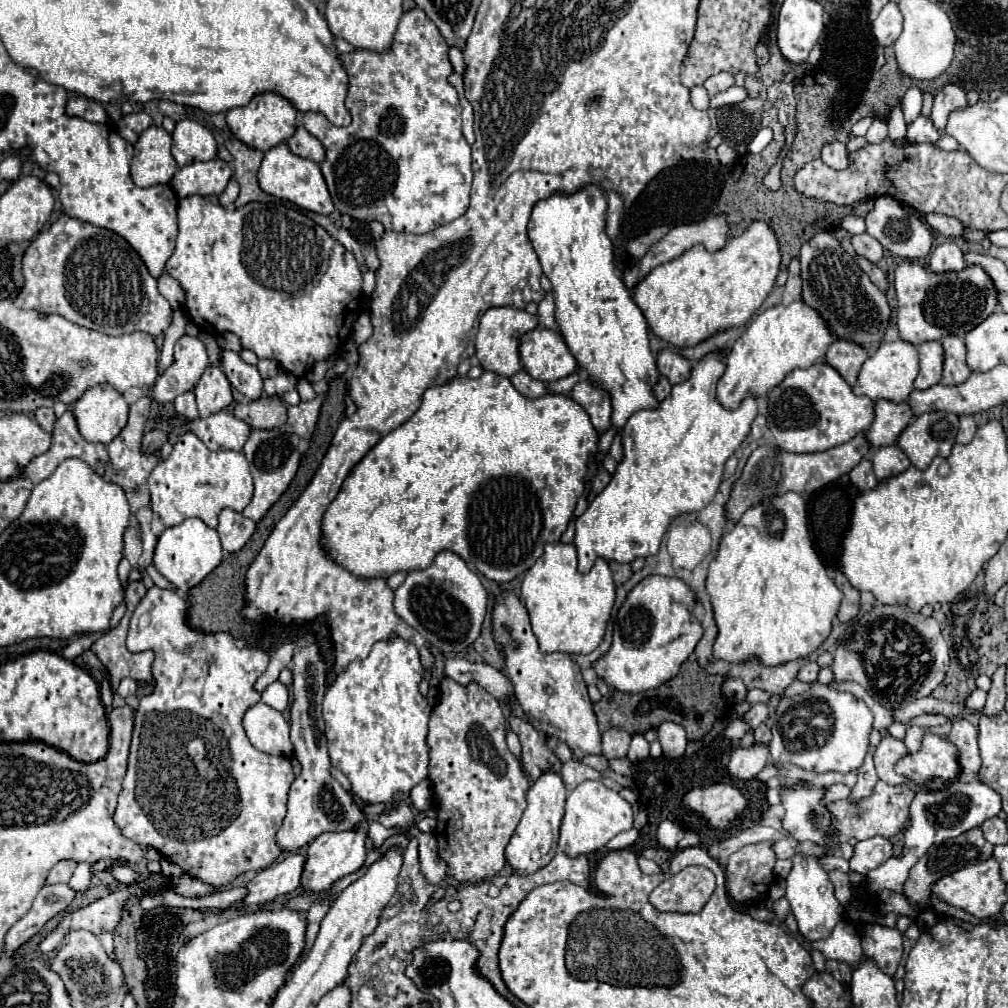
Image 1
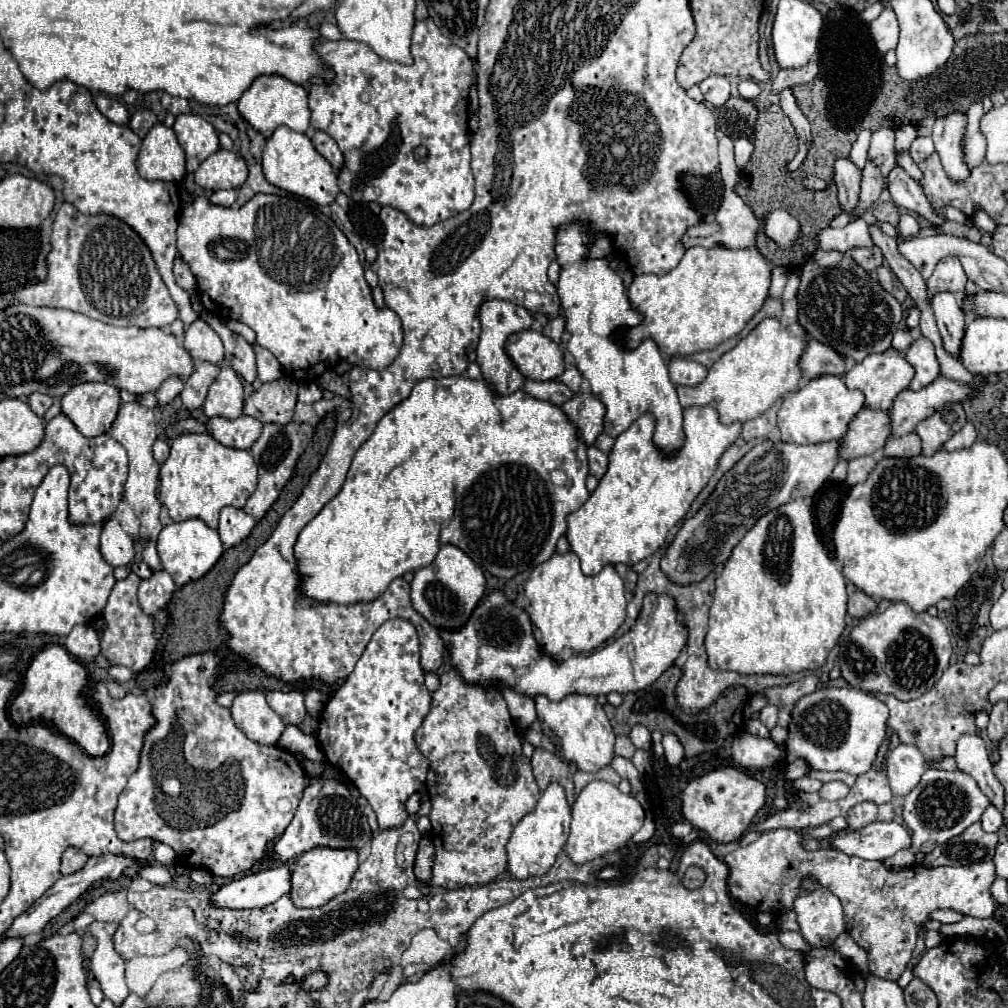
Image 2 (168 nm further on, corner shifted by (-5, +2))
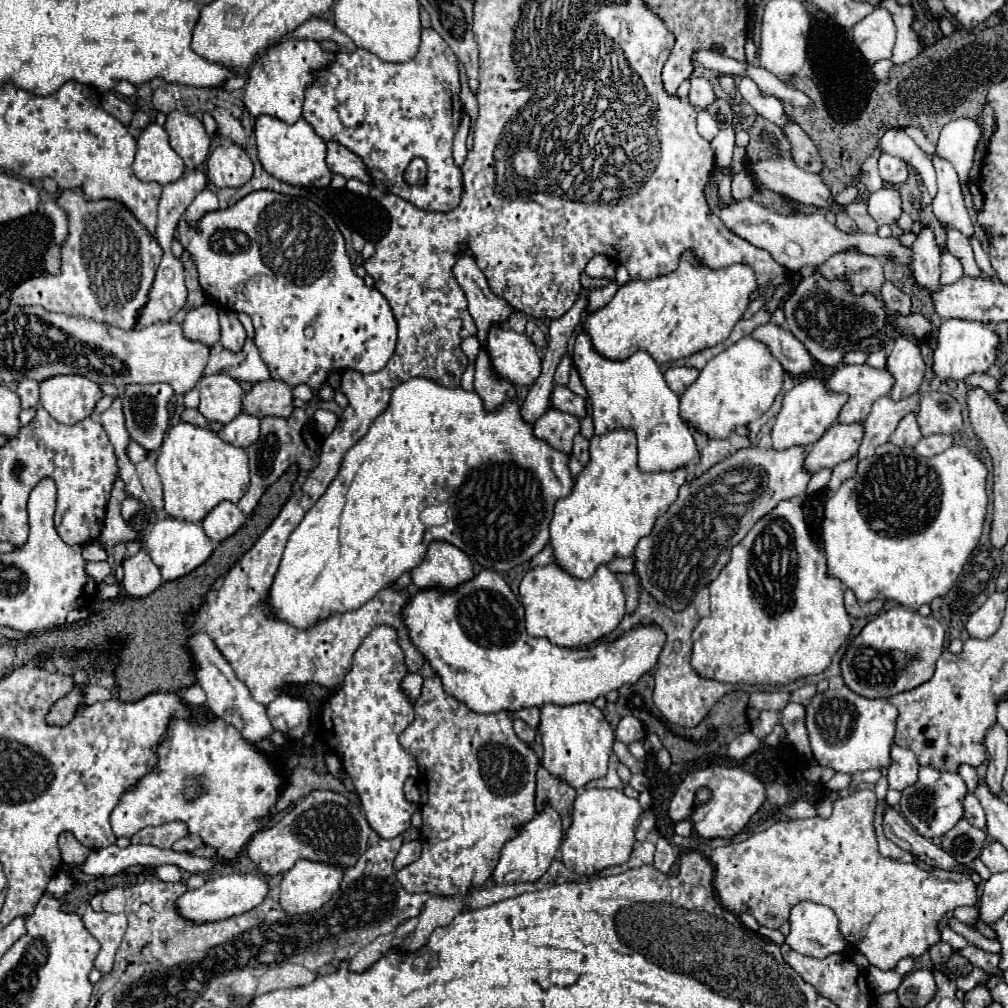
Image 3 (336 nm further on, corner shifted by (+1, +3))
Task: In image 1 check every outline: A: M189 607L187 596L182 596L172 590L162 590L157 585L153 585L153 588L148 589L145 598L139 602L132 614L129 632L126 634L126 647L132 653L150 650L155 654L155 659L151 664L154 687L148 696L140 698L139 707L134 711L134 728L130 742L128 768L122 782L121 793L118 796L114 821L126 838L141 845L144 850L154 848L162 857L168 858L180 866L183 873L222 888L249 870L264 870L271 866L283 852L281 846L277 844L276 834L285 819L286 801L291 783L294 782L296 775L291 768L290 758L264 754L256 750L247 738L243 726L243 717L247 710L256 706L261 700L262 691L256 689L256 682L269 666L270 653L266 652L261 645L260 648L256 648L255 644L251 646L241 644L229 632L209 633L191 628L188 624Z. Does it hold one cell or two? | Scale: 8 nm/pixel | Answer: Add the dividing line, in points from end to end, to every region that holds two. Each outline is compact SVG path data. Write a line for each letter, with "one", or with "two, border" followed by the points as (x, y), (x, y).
A: one

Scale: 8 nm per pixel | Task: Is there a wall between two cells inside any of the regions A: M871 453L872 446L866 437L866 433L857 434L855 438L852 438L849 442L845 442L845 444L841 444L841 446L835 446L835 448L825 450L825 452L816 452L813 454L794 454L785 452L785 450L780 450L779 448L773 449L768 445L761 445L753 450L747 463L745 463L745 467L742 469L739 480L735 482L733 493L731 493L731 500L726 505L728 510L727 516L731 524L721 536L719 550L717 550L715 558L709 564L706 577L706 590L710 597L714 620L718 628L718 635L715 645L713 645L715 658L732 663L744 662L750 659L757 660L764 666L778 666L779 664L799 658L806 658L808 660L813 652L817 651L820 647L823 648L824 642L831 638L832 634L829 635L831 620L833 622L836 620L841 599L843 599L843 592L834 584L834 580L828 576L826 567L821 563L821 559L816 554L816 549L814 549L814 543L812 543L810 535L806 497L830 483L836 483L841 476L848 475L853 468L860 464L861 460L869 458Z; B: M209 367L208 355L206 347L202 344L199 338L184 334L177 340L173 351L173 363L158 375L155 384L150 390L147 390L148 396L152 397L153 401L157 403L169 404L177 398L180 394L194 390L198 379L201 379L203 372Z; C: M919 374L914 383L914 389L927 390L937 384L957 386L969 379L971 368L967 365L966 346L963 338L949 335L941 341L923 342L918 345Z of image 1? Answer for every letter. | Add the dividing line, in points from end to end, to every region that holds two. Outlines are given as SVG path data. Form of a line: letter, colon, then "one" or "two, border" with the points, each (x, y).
A: two, border (805, 497), (796, 491), (765, 496), (731, 523)
B: one
C: two, border (941, 341), (944, 359), (940, 383)

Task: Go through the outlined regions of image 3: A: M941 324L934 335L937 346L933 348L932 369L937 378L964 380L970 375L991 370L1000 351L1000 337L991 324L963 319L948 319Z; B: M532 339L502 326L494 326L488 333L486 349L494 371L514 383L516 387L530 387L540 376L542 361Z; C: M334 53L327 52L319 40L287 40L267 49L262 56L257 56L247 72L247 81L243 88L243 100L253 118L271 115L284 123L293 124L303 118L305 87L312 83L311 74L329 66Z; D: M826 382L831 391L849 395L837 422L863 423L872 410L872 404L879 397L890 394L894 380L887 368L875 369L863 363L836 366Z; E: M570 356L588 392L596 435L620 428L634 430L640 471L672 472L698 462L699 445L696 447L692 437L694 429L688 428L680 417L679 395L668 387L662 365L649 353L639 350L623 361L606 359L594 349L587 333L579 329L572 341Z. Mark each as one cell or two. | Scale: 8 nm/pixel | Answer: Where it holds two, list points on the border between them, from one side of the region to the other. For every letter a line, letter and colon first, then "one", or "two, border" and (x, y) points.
A: one
B: one
C: one
D: one
E: one

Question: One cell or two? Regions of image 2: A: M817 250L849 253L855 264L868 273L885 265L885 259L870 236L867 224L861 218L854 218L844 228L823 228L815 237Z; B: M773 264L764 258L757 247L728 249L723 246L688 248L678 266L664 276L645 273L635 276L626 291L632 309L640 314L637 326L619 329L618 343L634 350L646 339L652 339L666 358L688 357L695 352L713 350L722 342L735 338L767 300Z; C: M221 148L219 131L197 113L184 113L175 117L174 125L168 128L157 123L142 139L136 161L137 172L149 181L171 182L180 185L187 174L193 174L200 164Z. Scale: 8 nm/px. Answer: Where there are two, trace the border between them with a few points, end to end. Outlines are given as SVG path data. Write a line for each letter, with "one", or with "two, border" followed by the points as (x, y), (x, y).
A: two, border (875, 245), (854, 247), (848, 252)
B: one
C: two, border (171, 127), (175, 138), (184, 152), (185, 171), (187, 173)

